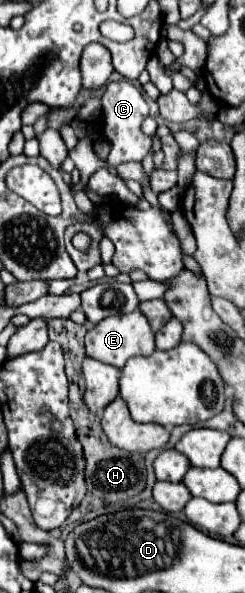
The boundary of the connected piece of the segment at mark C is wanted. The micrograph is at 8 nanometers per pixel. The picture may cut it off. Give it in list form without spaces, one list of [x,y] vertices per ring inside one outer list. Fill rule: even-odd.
[[[119,80],[119,82],[109,82],[105,86],[103,94],[103,118],[99,126],[99,134],[111,144],[111,152],[107,158],[107,166],[117,166],[125,162],[142,162],[145,154],[152,148],[152,139],[141,132],[141,124],[149,114],[149,106],[141,92],[129,82],[129,80]]]

